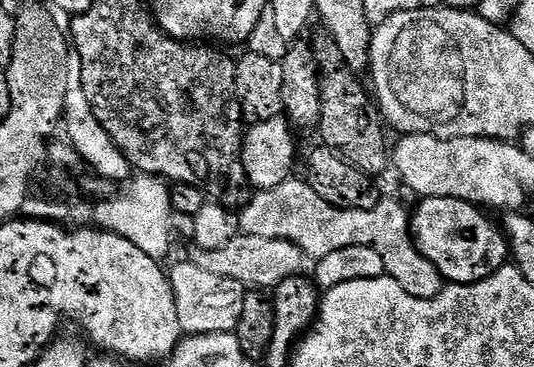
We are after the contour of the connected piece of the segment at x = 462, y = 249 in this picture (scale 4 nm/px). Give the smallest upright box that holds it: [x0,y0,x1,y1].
[412,198,508,284]

